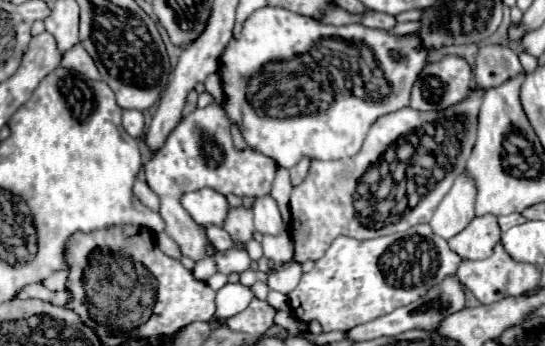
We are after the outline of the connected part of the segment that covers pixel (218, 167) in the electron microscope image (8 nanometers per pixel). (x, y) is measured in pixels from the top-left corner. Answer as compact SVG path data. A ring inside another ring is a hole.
M223 100L205 108L195 108L189 116L185 116L169 134L165 146L145 164L147 184L161 200L159 214L165 222L165 234L169 234L179 244L183 256L189 256L191 260L205 258L209 244L203 236L189 236L189 214L179 202L181 194L209 186L213 190L231 192L237 196L267 196L275 178L275 170L277 162L273 162L273 158L265 158L265 154L257 154L257 150L237 150L233 146ZM169 218L183 220L185 224L169 224Z

